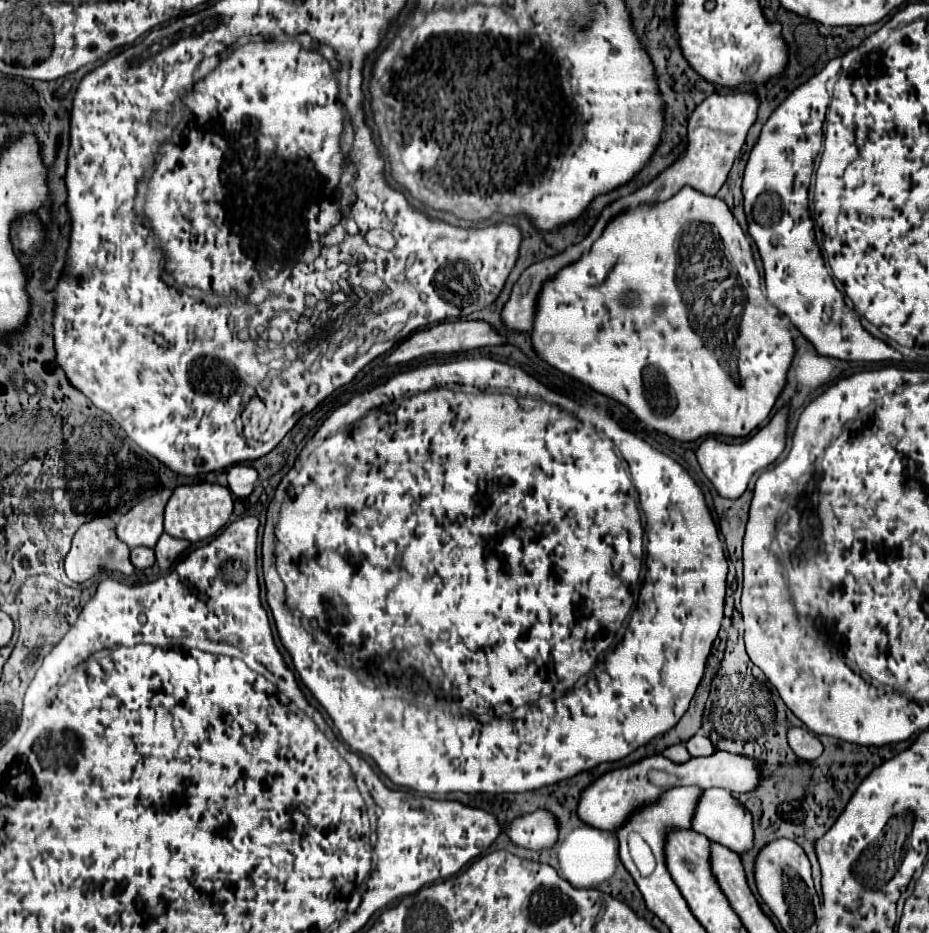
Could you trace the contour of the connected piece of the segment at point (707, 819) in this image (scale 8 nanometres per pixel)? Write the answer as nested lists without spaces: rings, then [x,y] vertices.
[[[709,788],[703,790],[703,798],[699,798],[699,806],[695,806],[695,818],[691,820],[693,830],[707,836],[713,842],[719,842],[737,854],[745,852],[753,842],[753,824],[751,814],[745,810],[745,806],[731,796],[731,792],[723,788]]]

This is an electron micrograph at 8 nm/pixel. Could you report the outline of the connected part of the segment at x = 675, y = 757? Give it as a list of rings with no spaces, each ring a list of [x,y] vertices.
[[[673,744],[673,746],[665,748],[665,750],[663,750],[663,756],[667,756],[667,758],[673,760],[673,762],[687,762],[687,760],[691,758],[689,752],[687,752],[687,748],[685,748],[683,744]]]

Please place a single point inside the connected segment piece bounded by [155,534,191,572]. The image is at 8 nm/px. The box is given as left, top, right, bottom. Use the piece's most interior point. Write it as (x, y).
(168, 549)

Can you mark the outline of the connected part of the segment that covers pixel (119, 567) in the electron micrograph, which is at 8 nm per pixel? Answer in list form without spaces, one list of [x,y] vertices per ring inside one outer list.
[[[95,518],[83,524],[71,544],[69,554],[65,556],[65,572],[73,582],[85,582],[97,574],[97,570],[115,570],[123,574],[133,574],[133,564],[129,560],[129,548],[117,538],[115,522],[111,518]]]

